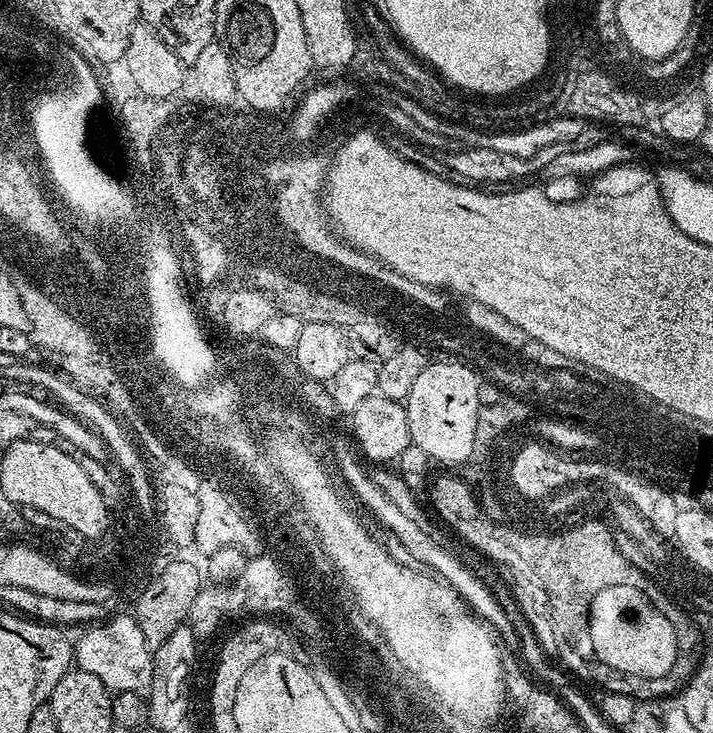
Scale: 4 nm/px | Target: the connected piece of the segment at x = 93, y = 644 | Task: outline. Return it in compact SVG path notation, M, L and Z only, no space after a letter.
M113 615L111 618L87 627L73 647L75 667L94 674L112 693L130 692L147 697L153 681L152 649L139 629L135 615Z

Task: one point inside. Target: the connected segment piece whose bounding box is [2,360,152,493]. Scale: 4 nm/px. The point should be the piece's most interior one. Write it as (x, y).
(129, 460)

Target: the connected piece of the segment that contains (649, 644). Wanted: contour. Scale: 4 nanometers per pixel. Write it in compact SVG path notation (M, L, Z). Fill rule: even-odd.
M606 586L594 594L588 607L592 624L596 659L626 674L655 678L666 674L675 660L675 636L670 623L651 605L649 597L634 586Z

